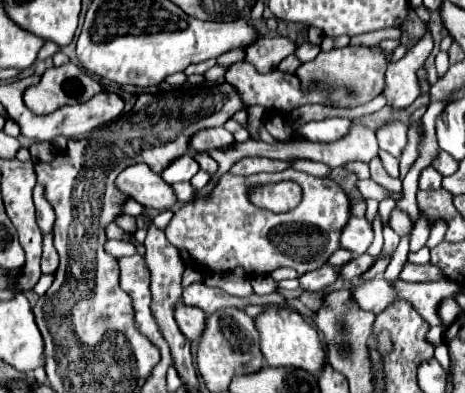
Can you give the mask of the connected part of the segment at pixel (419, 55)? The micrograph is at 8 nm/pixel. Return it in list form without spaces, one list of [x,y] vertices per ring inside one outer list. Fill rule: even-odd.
[[[428,28],[427,35],[411,47],[405,57],[399,61],[393,61],[387,69],[387,85],[383,95],[387,97],[387,105],[393,109],[407,109],[413,105],[413,101],[419,97],[419,87],[417,87],[417,69],[423,67],[427,57],[433,51],[433,39]]]

